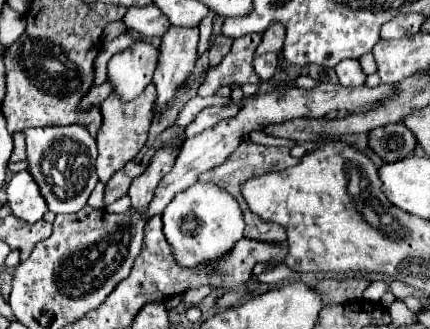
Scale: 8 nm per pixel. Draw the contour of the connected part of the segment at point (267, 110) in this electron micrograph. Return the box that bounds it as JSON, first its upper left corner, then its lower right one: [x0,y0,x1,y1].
[147,82,393,216]

